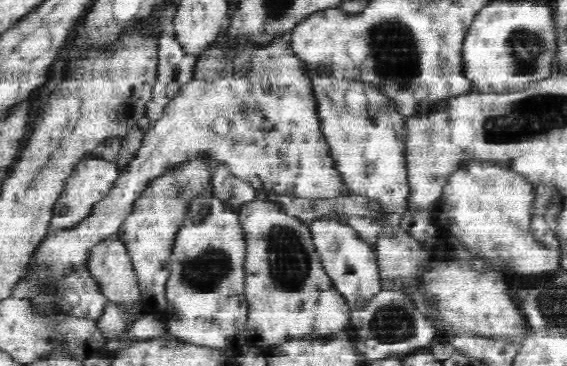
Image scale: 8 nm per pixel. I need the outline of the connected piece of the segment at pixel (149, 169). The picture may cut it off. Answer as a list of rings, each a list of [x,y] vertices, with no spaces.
[[[229,22],[219,37],[210,41],[208,47],[197,54],[192,80],[180,85],[176,95],[166,103],[162,115],[151,122],[140,147],[126,163],[109,194],[95,205],[90,217],[78,226],[48,234],[40,245],[33,269],[45,267],[45,273],[54,276],[58,271],[69,271],[78,265],[85,265],[88,249],[119,230],[143,191],[155,179],[189,161],[216,159],[226,164],[236,177],[250,182],[256,189],[280,195],[331,200],[355,194],[343,182],[342,172],[331,154],[331,144],[326,143],[318,102],[312,90],[313,79],[308,77],[307,63],[292,51],[290,32],[259,45],[249,35],[231,35],[227,26]]]

